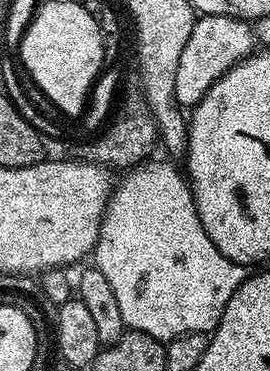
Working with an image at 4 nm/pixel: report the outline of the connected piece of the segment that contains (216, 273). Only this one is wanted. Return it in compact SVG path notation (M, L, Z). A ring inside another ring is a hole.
M146 160L144 163L128 170L122 176L125 178L122 181L118 180L116 182L115 188L109 194L109 203L105 206L105 214L101 220L101 230L97 236L97 246L93 248L91 257L92 260L97 260L94 261L95 267L99 271L103 271L103 276L107 278L107 283L111 286L111 292L115 294L115 299L119 303L119 312L123 314L123 323L126 330L154 337L162 343L174 341L177 337L182 337L188 333L204 333L209 335L216 329L219 319L231 299L231 295L235 295L237 288L245 282L247 269L246 266L227 259L227 255L223 255L219 251L219 247L215 247L215 243L211 243L207 231L203 231L203 223L199 219L199 211L193 202L193 190L190 182L183 176L182 170L168 160L153 160Z

